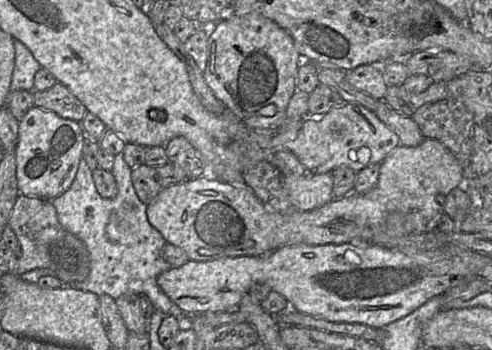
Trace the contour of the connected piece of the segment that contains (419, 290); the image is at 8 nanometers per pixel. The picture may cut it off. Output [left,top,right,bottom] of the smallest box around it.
[157,244,475,329]

